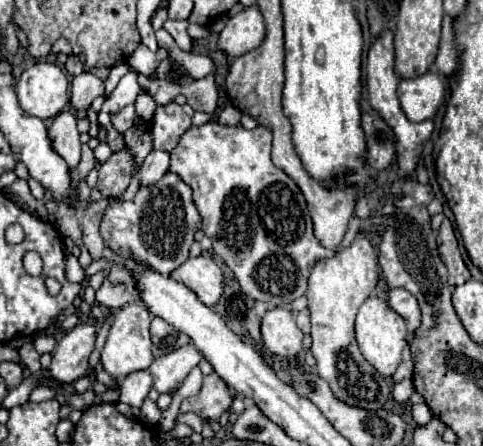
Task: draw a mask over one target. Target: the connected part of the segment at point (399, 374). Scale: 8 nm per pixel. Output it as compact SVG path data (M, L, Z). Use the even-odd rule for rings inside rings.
M408 336L408 344L406 344L406 348L404 348L402 362L400 362L396 374L392 376L394 382L398 382L398 380L402 380L402 378L410 378L412 372L414 372L414 358L412 358L412 352L410 352L410 344L412 344L412 336Z

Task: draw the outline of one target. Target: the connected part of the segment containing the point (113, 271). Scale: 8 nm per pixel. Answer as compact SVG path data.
M98 258L86 268L86 276L96 272L106 272L102 286L96 290L96 302L104 308L118 310L130 302L140 302L140 292L136 292L136 284L132 284L132 272L124 268L114 258Z

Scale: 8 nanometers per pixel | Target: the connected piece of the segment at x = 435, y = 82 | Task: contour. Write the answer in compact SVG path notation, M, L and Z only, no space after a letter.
M426 72L418 78L402 80L398 86L402 112L412 122L430 120L436 114L436 110L442 106L444 96L446 96L444 82L432 72Z

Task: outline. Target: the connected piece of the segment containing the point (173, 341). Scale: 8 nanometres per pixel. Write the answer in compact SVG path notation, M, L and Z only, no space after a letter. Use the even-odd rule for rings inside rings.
M154 318L152 320L152 328L150 328L150 334L152 334L152 352L154 356L166 356L186 344L190 344L188 336L184 336L184 332L172 328L172 324L168 324L166 320L162 318Z

